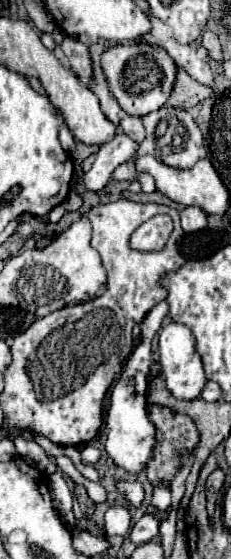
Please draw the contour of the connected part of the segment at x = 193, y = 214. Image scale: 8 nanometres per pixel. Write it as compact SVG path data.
M189 206L181 212L181 228L183 232L191 234L191 232L199 232L207 226L207 214L201 208Z

